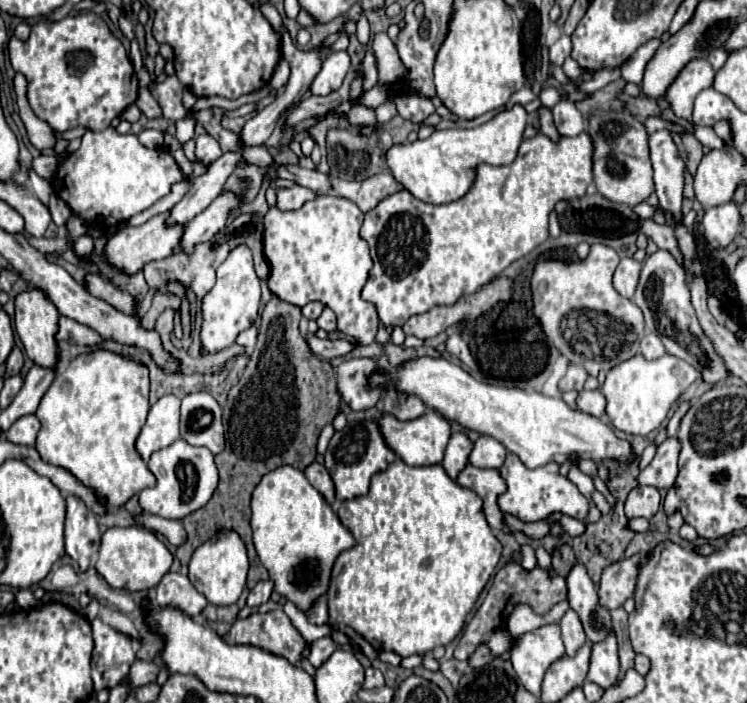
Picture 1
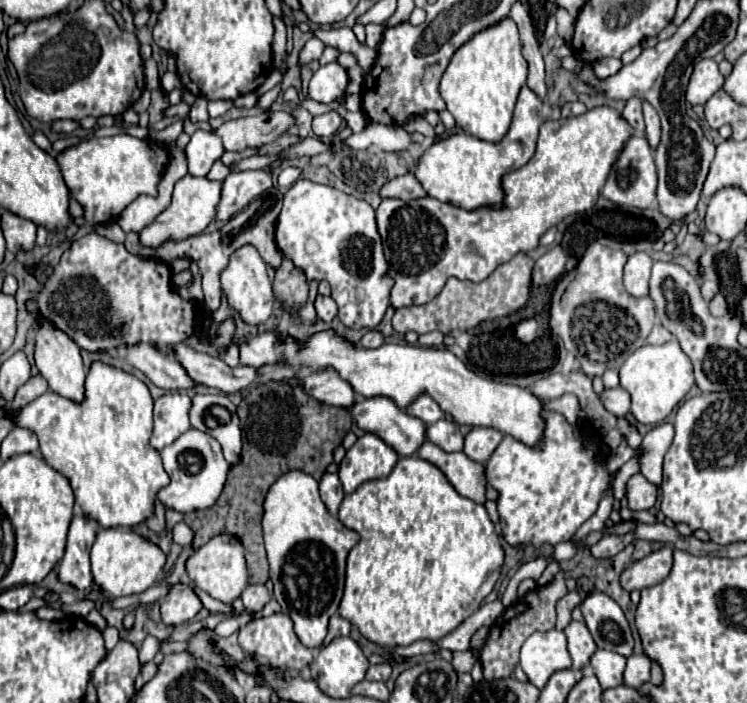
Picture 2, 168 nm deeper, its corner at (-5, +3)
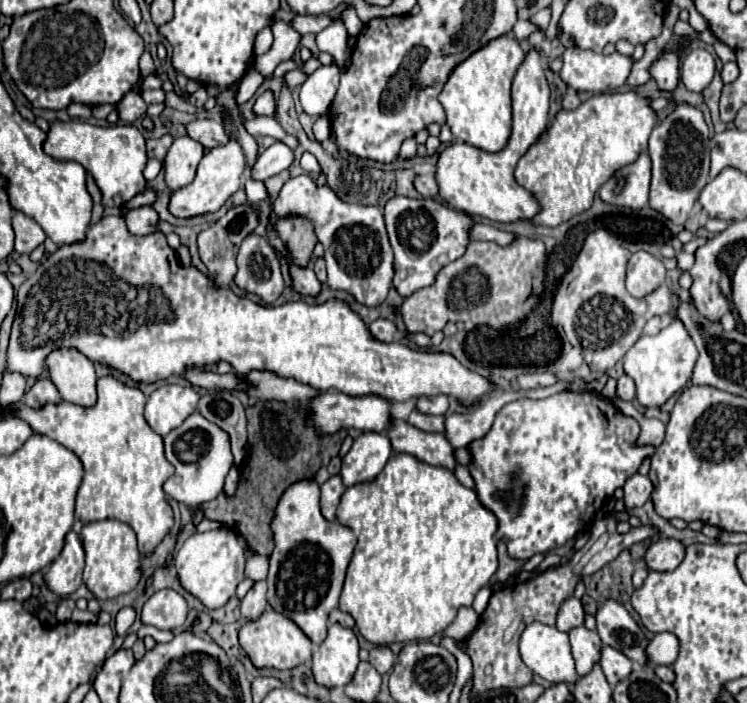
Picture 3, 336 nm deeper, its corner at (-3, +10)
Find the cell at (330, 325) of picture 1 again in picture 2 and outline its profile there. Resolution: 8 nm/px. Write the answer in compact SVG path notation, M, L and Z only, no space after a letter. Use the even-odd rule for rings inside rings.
M316 297L316 311L318 311L318 317L324 321L324 323L332 323L332 319L338 315L338 305L334 303L332 297Z

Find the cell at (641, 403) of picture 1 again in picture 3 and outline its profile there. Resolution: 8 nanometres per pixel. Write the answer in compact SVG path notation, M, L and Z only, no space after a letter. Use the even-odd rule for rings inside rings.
M674 320L670 326L666 326L656 336L642 336L624 356L624 372L634 378L636 382L636 396L642 406L662 406L670 396L674 396L678 390L682 390L690 376L692 368L696 364L698 350L694 346L694 340L690 338L688 330L680 320Z

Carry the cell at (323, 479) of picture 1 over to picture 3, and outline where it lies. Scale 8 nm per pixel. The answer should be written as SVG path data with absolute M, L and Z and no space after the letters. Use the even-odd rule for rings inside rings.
M332 476L330 480L326 480L320 486L320 510L328 522L336 520L336 506L340 502L340 496L344 494L344 490L346 490L346 486L342 484L340 476Z

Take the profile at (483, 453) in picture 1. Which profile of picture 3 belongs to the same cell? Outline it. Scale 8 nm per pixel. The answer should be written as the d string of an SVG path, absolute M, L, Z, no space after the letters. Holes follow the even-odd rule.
M494 392L488 396L486 404L480 406L478 410L468 410L464 414L450 414L446 416L446 440L454 448L464 448L468 442L484 436L488 428L492 426L492 420L496 412L516 400L516 396L524 396L522 392Z

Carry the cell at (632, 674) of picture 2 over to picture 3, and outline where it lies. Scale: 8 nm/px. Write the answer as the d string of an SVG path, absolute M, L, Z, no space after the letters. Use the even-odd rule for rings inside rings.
M660 632L648 644L648 666L650 668L658 664L672 666L676 662L678 652L680 652L680 642L676 640L676 634Z

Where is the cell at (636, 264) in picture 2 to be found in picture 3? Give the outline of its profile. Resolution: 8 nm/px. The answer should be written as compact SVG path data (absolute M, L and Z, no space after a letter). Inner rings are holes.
M640 250L632 254L628 262L626 290L636 298L644 298L652 294L660 284L664 284L664 276L666 276L664 264L652 254Z

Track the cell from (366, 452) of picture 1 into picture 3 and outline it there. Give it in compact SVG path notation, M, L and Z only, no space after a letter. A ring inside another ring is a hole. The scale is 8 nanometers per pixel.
M362 432L350 452L342 458L342 482L354 486L360 482L372 482L384 468L392 454L392 446L386 434Z

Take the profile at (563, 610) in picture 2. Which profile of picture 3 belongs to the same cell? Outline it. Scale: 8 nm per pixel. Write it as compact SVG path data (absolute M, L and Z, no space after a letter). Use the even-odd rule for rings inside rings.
M568 598L562 604L560 612L558 612L556 628L560 632L570 632L572 628L578 628L578 626L584 626L584 610L582 610L582 604L576 598Z

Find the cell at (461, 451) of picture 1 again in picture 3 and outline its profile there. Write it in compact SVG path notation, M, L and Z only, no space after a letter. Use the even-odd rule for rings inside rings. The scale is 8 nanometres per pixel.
M416 408L408 416L408 424L424 432L444 432L444 416L428 416L428 414L416 412Z

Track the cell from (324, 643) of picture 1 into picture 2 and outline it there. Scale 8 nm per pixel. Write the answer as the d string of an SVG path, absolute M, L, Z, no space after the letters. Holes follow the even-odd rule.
M334 615L330 619L330 627L328 627L328 635L324 639L324 647L330 645L336 637L348 637L350 635L350 623L346 619L342 619L340 615Z

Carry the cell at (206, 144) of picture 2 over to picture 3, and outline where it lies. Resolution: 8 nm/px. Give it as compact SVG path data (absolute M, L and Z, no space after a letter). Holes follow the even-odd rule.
M180 136L172 142L166 158L164 158L164 182L174 192L188 186L194 180L196 166L204 156L202 144L190 140L188 136Z

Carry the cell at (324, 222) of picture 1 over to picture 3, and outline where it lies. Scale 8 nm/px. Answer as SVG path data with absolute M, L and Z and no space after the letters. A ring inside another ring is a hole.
M296 176L280 190L274 202L274 212L280 218L294 212L312 220L314 232L324 244L328 286L332 290L346 290L366 306L378 306L386 300L394 276L394 258L380 208L342 202L332 188L316 186L316 180L310 176Z

